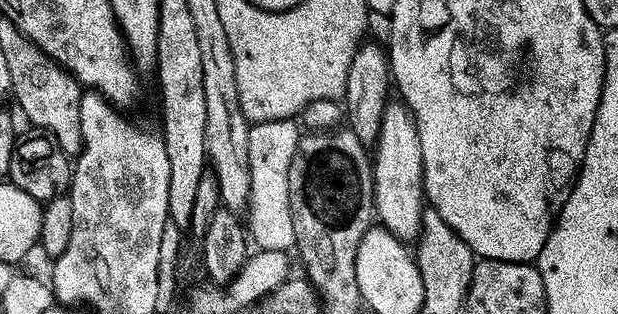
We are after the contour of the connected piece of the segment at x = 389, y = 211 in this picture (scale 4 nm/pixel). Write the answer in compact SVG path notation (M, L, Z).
M390 102L384 108L380 123L380 137L374 145L372 165L374 182L374 216L383 227L399 240L412 242L420 235L420 223L426 207L424 194L424 167L418 142L416 120L403 102Z

